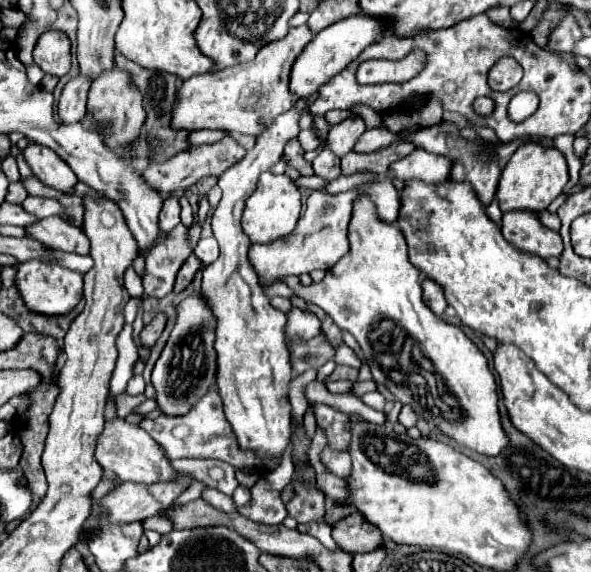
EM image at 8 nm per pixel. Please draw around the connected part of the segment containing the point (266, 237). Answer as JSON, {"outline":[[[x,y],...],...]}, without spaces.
{"outline":[[[272,172],[262,174],[254,194],[246,200],[242,214],[242,230],[250,242],[274,242],[278,236],[290,234],[300,216],[300,190],[286,174],[276,176]]]}

